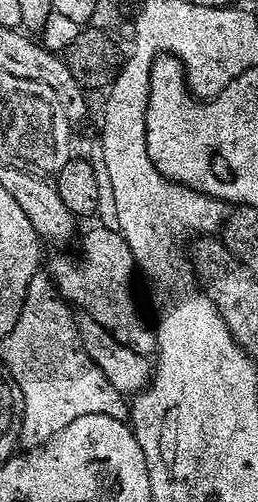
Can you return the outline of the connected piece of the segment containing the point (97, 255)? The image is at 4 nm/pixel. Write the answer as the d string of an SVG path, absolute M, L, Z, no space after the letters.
M108 230L100 232L95 242L91 242L87 246L87 258L83 258L78 262L75 258L55 258L51 262L51 270L49 269L49 277L57 287L58 293L66 298L74 307L80 306L86 317L92 318L97 323L103 325L113 336L127 345L131 349L135 349L137 353L150 355L155 350L155 332L152 323L143 319L141 311L135 307L135 298L131 295L131 277L136 277L137 267L135 257L129 248L129 244L124 240L123 235L118 230Z

